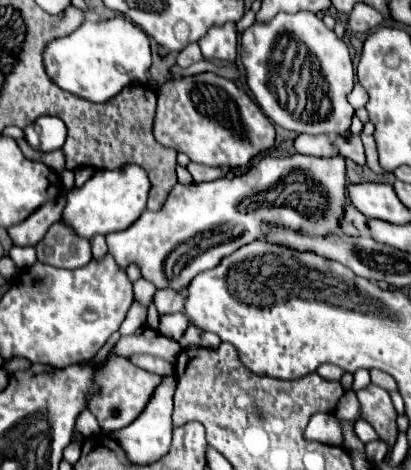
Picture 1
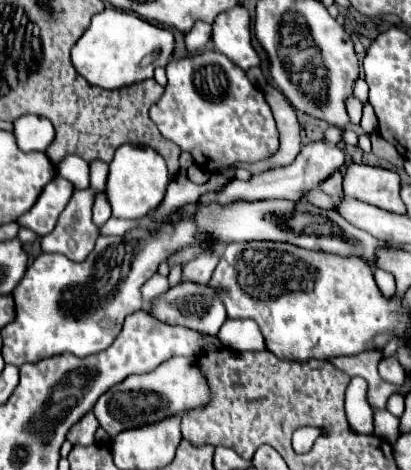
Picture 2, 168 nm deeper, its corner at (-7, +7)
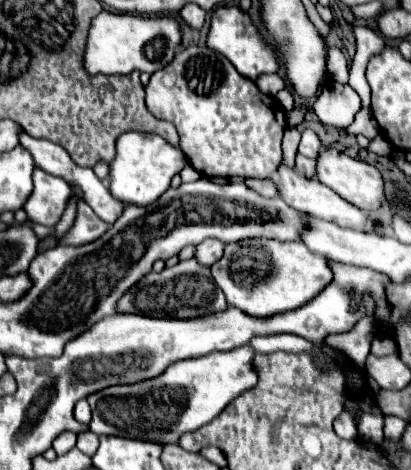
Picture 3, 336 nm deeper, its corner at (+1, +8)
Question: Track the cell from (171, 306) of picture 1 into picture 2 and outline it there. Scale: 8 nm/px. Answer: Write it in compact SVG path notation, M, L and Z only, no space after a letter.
M204 253L204 257L198 257L196 261L184 265L180 281L182 283L192 281L192 283L198 283L198 285L208 283L212 269L216 267L216 261L218 261L218 253Z

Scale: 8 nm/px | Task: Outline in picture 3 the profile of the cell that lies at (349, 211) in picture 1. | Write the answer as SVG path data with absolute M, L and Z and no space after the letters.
M296 154L296 170L308 178L314 178L314 170L316 170L316 162L302 156L302 154Z

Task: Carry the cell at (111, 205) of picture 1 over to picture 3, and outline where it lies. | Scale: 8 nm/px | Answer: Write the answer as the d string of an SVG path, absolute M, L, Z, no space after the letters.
M126 132L116 142L116 158L110 164L110 194L124 204L152 204L168 188L172 176L176 176L186 166L186 156L180 148L172 146L158 134L150 132Z

